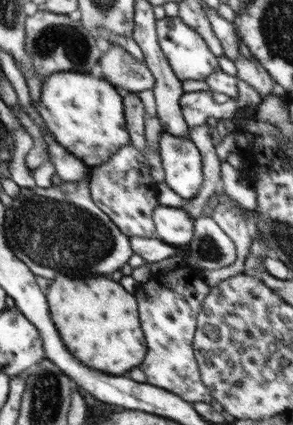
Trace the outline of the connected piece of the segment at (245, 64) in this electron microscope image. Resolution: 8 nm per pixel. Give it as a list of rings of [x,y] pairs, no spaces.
[[[240,54],[234,61],[238,80],[244,80],[250,86],[253,86],[261,98],[274,94],[272,89],[276,82],[256,57],[246,58],[246,56]]]

